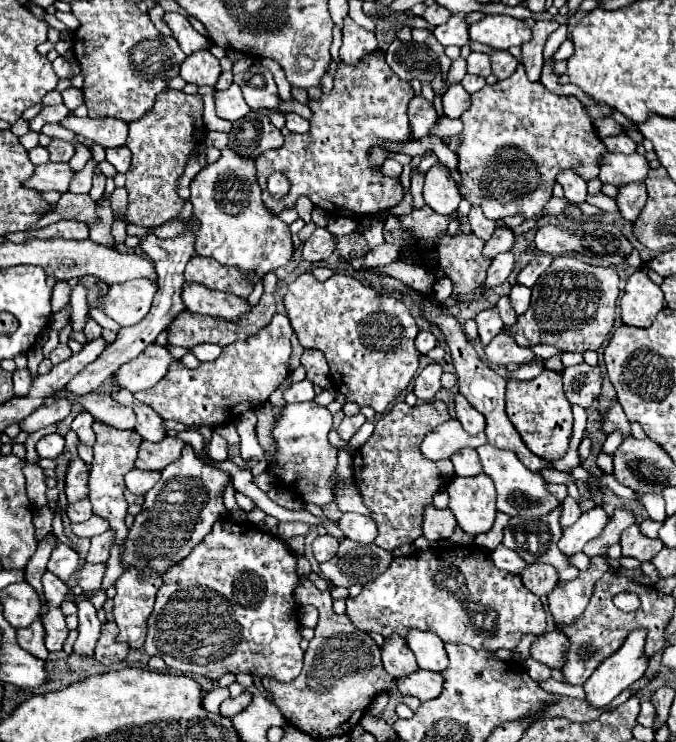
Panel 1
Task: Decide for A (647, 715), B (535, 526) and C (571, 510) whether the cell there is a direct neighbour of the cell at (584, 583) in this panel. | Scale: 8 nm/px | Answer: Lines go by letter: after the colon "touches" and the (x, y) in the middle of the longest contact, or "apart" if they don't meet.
A: apart
B: touches (571, 578)
C: apart

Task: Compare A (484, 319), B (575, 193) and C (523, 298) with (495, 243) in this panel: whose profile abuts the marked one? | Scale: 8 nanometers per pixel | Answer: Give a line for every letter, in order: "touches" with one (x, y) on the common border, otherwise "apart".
A: apart
B: apart
C: apart

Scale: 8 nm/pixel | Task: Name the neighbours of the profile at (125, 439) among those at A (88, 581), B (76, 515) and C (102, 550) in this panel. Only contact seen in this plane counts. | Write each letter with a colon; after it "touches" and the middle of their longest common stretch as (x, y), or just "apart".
A: touches (103, 575)
B: touches (91, 505)
C: touches (111, 544)

